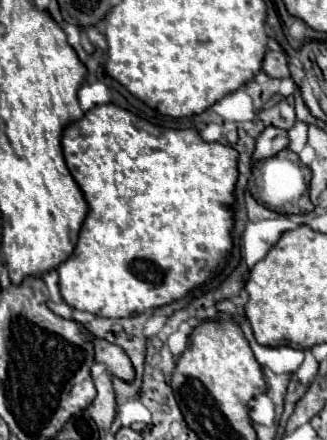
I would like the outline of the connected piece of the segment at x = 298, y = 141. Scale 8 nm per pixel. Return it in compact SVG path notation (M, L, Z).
M297 121L287 133L289 133L289 149L293 153L299 153L307 143L307 123Z

